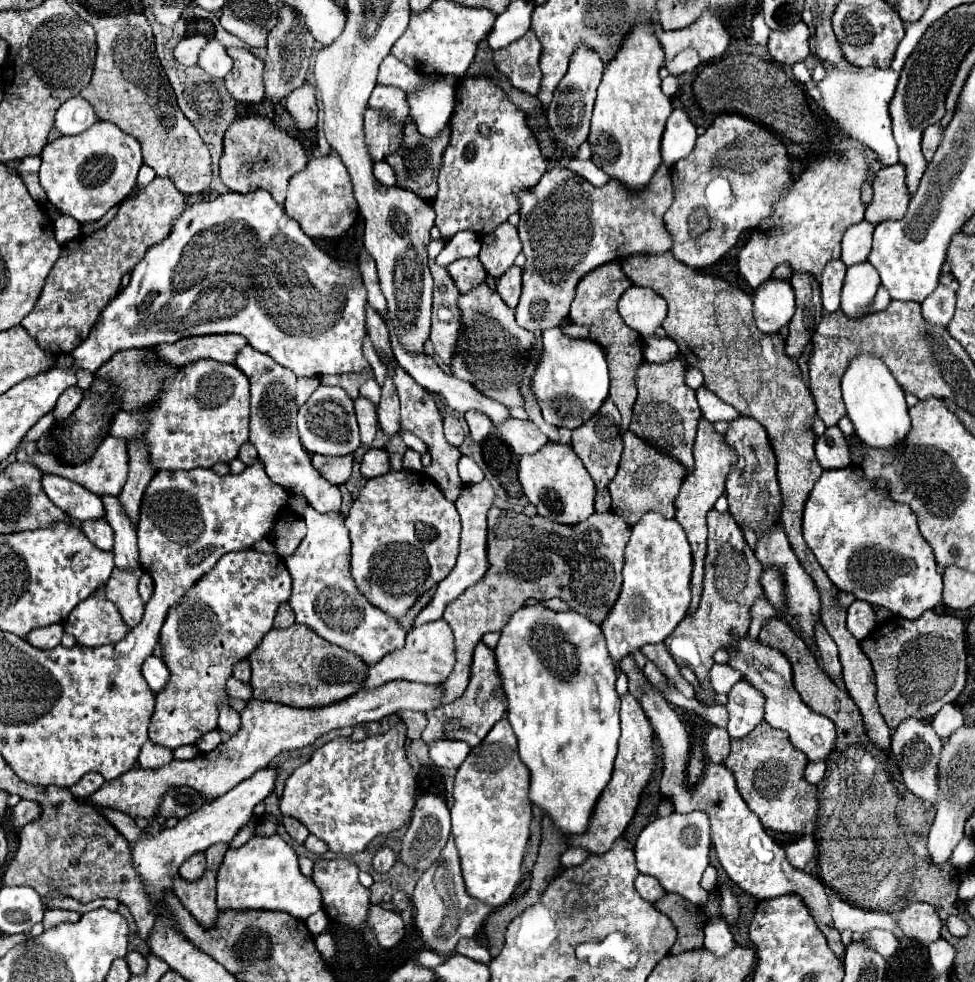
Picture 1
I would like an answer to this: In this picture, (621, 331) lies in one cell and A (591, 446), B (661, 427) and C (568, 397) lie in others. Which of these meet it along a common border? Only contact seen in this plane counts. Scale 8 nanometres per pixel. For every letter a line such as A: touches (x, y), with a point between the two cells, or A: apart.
A: touches (615, 405)
B: touches (636, 394)
C: touches (606, 362)

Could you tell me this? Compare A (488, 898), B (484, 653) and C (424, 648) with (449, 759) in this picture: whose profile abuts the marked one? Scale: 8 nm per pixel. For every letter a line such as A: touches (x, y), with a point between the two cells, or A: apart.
A: touches (465, 758)
B: touches (451, 739)
C: apart

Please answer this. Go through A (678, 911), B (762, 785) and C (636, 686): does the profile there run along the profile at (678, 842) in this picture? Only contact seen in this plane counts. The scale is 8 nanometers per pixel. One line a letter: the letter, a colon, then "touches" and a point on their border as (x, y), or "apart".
A: touches (684, 898)
B: apart
C: touches (707, 815)

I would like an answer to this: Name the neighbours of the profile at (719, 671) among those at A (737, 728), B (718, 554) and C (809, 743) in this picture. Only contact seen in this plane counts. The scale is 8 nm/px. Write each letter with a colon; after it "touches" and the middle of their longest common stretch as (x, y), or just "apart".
A: touches (733, 685)
B: touches (710, 679)
C: touches (736, 669)

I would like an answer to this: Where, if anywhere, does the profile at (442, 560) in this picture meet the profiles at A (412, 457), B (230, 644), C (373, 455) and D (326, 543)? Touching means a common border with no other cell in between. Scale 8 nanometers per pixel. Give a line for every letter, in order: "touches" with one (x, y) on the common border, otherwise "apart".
A: touches (411, 470)
B: apart
C: touches (379, 475)
D: touches (354, 579)

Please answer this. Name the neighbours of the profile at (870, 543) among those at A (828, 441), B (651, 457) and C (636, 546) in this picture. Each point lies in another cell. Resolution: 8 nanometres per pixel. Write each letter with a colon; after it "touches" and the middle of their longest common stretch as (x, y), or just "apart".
A: touches (837, 468)
B: apart
C: apart

